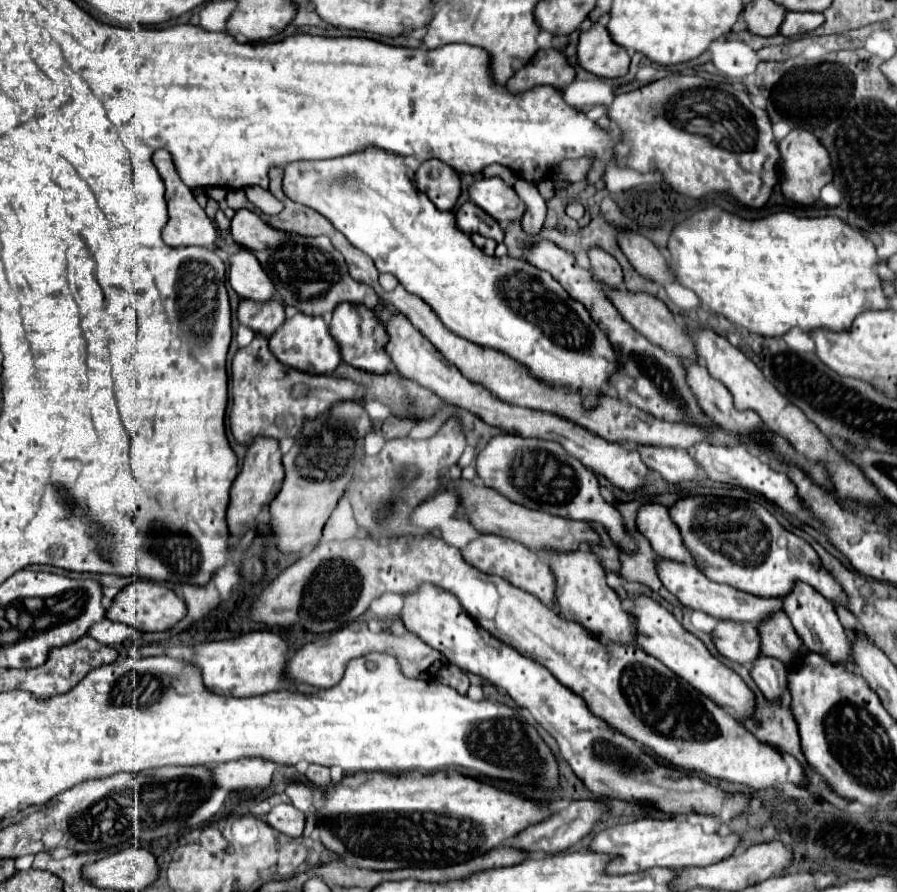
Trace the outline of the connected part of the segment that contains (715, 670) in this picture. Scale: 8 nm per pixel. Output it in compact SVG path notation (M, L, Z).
M636 595L634 605L628 609L628 613L636 619L636 645L642 651L660 659L670 671L686 679L694 689L702 691L702 695L712 699L716 705L730 707L740 721L750 719L754 715L756 695L750 691L750 687L740 679L738 673L718 661L698 637L688 633L682 623L678 623L674 613L670 613L666 607L646 595Z

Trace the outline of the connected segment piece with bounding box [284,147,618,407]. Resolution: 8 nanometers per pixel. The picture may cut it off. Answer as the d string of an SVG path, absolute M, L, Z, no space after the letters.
M370 147L362 153L352 153L352 155L346 155L346 157L336 157L336 159L324 159L324 161L296 161L296 163L290 163L284 167L284 193L296 201L296 203L302 203L314 211L318 211L320 215L324 215L356 249L364 251L366 255L372 257L374 265L378 267L380 273L392 273L394 277L398 277L400 285L404 285L404 289L408 293L414 293L418 295L420 299L424 299L432 309L434 313L440 317L440 321L456 335L476 343L476 345L482 345L482 347L492 347L492 349L498 349L510 357L514 357L516 361L520 361L522 365L526 365L530 369L532 375L536 375L538 379L550 383L550 385L556 385L556 387L570 387L570 389L582 389L582 395L584 395L584 403L586 407L594 407L596 399L602 391L604 385L608 385L608 377L616 371L618 363L616 363L616 353L606 337L606 333L592 321L590 313L586 311L586 307L574 299L570 299L570 295L564 291L564 287L546 271L530 265L528 261L522 261L522 259L514 259L514 257L502 257L496 259L496 257L488 257L484 255L472 241L470 237L464 233L464 231L458 231L456 227L456 219L454 219L454 213L450 211L438 211L434 207L434 203L422 193L416 189L416 183L414 183L414 171L412 171L412 179L410 179L410 167L404 163L402 157L394 155L394 153L388 153L388 151L382 151L382 149L376 149L376 147Z

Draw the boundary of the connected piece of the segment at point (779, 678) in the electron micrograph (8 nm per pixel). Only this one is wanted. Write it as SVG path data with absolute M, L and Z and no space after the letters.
M758 655L758 659L754 659L754 667L750 669L750 675L758 685L758 689L764 693L764 697L768 699L778 699L782 691L788 689L786 687L788 671L786 667L782 667L782 663L778 663L778 659Z

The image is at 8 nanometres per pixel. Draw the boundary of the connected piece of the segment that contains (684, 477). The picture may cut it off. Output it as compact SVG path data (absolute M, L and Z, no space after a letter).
M638 447L648 469L658 471L668 483L684 483L698 477L698 465L688 451L670 447Z

